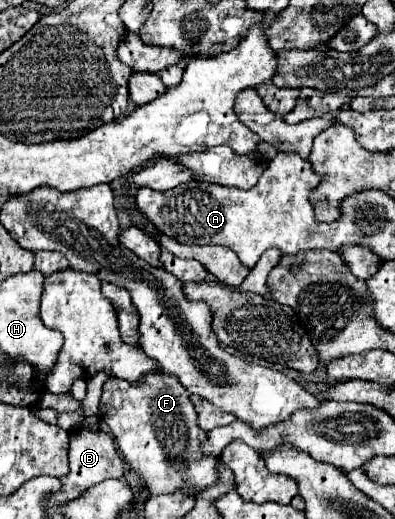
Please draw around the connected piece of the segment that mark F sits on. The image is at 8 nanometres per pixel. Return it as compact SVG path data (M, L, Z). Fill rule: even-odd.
M155 370L135 384L109 378L103 384L99 416L111 428L125 462L153 494L171 494L175 490L197 494L215 484L217 458L201 456L201 444L207 440L207 434L197 428L197 414L189 392L177 376Z

